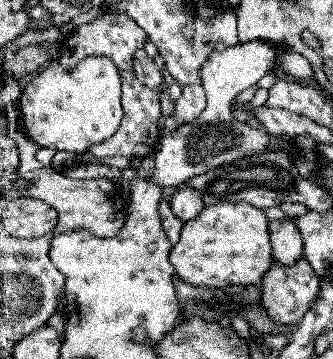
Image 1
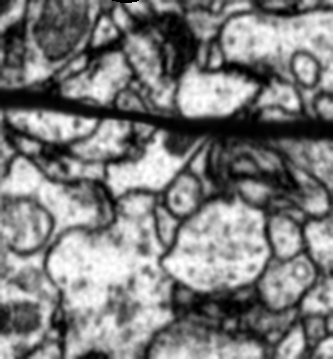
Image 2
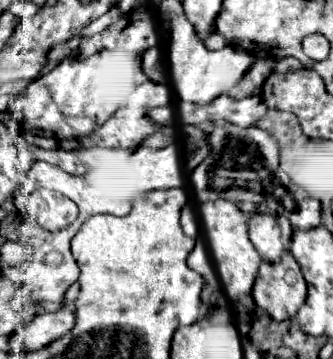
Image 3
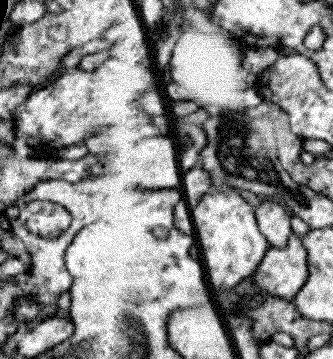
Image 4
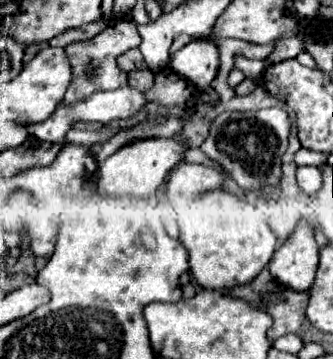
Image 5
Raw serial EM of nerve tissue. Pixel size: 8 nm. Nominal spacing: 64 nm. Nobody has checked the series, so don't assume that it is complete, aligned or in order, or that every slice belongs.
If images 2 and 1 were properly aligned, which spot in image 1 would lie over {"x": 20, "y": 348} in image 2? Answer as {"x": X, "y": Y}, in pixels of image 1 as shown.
{"x": 12, "y": 327}

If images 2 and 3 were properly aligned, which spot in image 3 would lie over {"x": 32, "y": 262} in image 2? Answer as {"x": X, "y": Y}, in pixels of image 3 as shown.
{"x": 58, "y": 243}

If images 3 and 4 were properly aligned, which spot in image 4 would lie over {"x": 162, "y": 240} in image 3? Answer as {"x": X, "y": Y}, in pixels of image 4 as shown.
{"x": 153, "y": 235}

